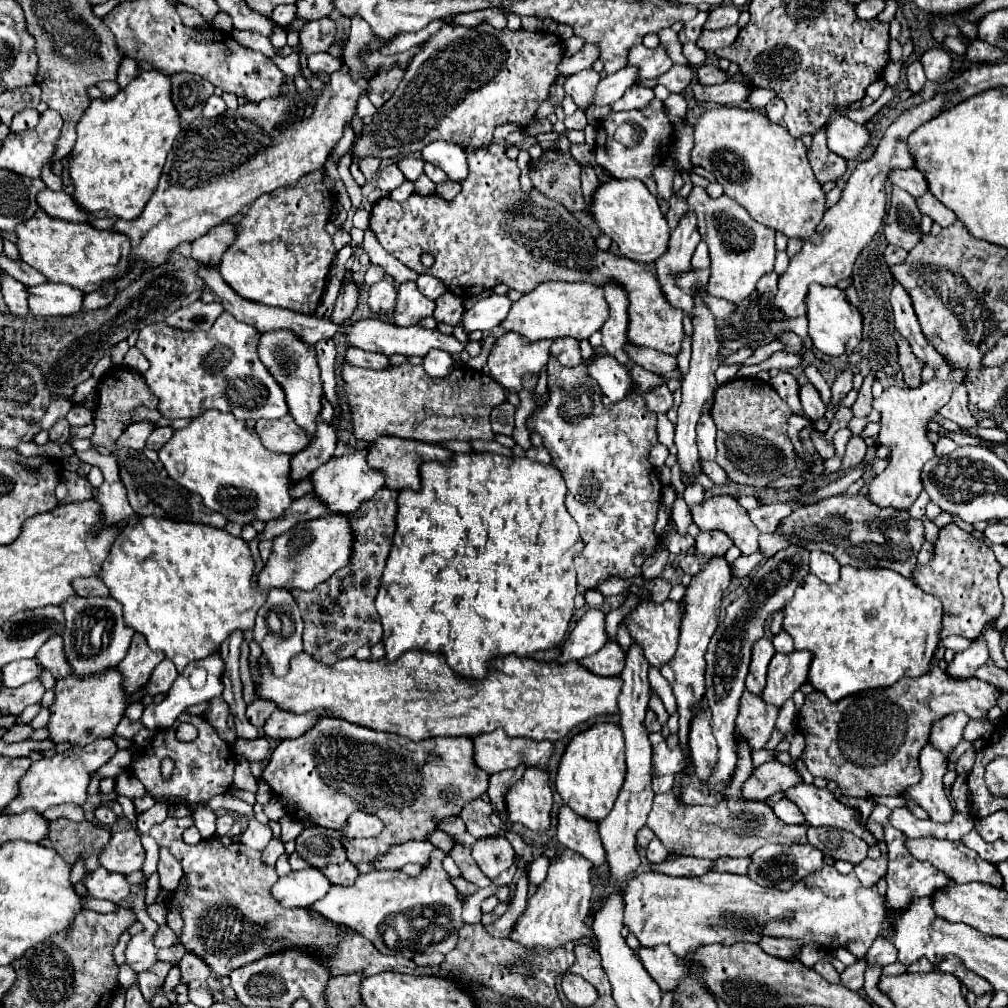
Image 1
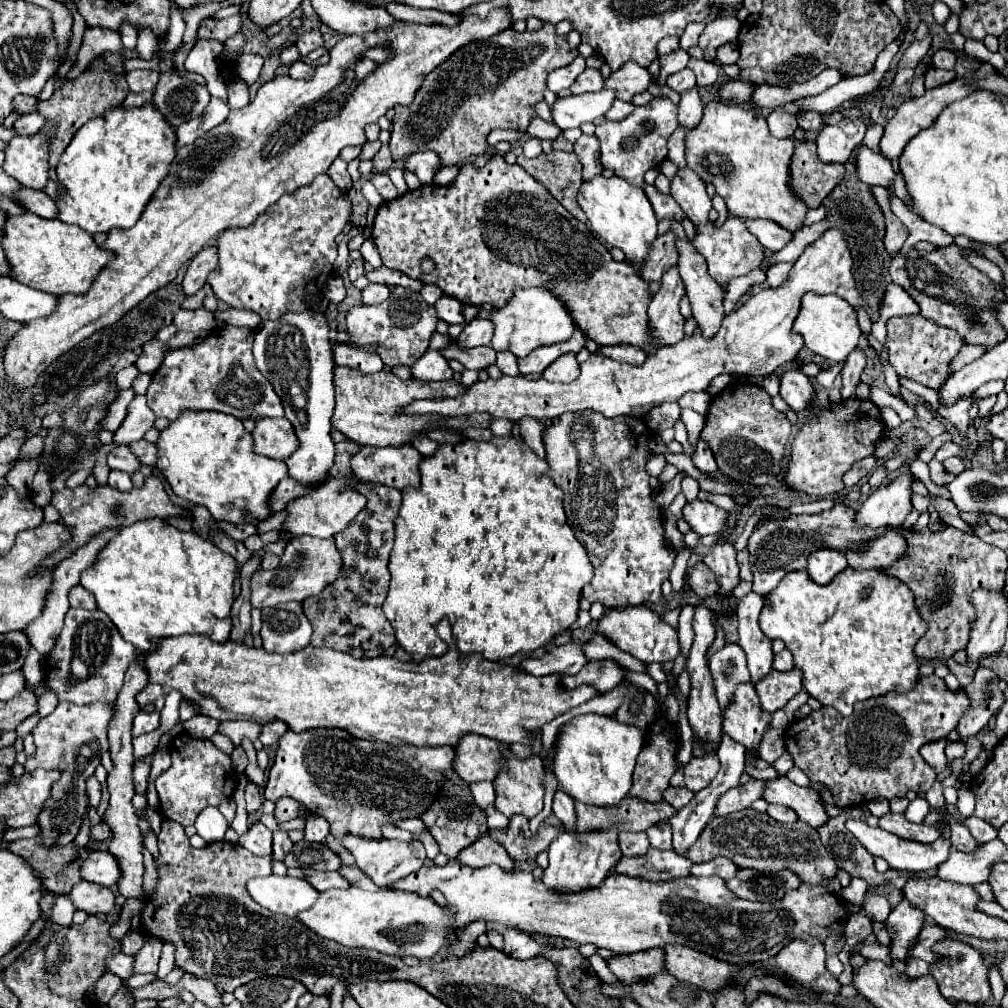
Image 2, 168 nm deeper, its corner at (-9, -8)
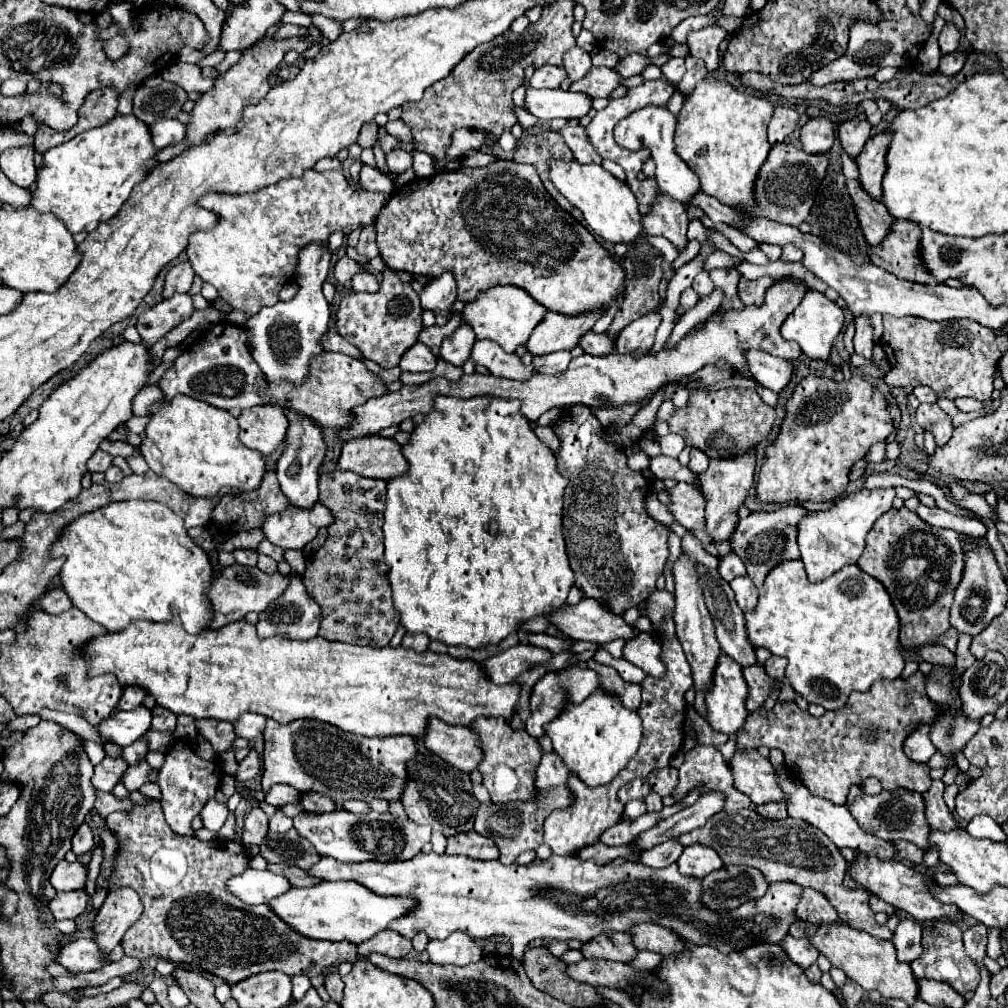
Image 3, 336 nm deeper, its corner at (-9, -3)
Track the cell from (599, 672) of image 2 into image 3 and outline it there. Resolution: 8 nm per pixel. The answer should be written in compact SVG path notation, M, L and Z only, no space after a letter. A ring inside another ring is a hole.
M571 665L569 669L563 669L563 671L549 671L545 673L545 677L541 677L537 681L537 685L533 687L533 693L531 693L531 717L527 719L525 723L525 729L529 735L533 737L543 737L543 725L553 721L555 717L559 717L559 713L565 711L567 705L579 705L581 701L585 701L593 691L599 689L599 673L595 673L593 669L581 669L577 665Z

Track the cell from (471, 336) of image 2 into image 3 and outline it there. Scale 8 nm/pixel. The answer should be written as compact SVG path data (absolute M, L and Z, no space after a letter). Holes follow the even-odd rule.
M461 325L459 329L455 329L455 333L451 337L447 337L441 345L441 357L457 367L463 367L463 363L469 359L471 349L475 343L475 331L471 331L471 325Z

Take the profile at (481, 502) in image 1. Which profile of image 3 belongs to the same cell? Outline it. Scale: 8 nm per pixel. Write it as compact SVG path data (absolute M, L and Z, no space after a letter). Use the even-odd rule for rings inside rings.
M437 397L433 411L435 411L435 413L429 413L423 423L415 425L415 429L413 429L413 433L411 433L411 441L409 441L407 445L403 445L403 455L407 457L407 461L409 461L409 465L411 465L409 471L407 471L405 475L401 475L401 477L395 477L393 481L387 481L387 491L389 491L389 493L387 493L387 507L385 507L383 537L385 537L385 563L389 565L387 577L389 577L389 585L391 585L391 589L393 589L393 605L395 605L395 609L397 609L397 613L399 613L399 625L405 627L407 633L425 633L425 635L429 635L431 641L441 641L441 643L453 645L453 647L465 645L465 647L471 647L471 649L479 649L479 647L485 647L485 645L497 645L497 643L501 643L507 635L517 633L517 631L519 631L519 625L521 625L523 621L533 619L533 617L541 617L541 615L547 615L547 613L553 613L555 609L567 605L569 589L571 589L573 583L575 583L575 573L573 573L573 569L571 569L571 565L569 565L567 543L565 543L565 537L563 537L563 521L561 521L561 517L563 517L563 491L565 491L565 487L567 487L567 479L557 473L553 451L551 451L545 443L541 443L541 441L537 439L537 435L533 433L529 421L527 421L525 417L521 417L521 413L519 413L519 401L505 401L505 399L497 399L497 397L479 397L479 399L477 399L477 397L475 397L475 399Z

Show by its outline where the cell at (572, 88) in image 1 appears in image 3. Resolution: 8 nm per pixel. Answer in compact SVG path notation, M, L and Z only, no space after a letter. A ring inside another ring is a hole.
M579 47L569 49L567 57L563 59L563 67L567 69L571 81L579 81L579 79L583 79L589 73L589 69L591 69L591 57L589 57L589 53L585 53Z

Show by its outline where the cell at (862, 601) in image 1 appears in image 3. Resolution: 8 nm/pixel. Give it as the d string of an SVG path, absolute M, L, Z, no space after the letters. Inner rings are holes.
M787 561L777 565L767 577L755 611L745 615L747 633L755 647L767 647L773 655L787 657L785 677L791 687L807 699L807 703L823 705L825 709L841 709L851 691L867 691L873 681L895 681L905 669L905 659L899 647L899 615L891 597L875 577L869 577L859 565L845 565L835 577L811 583L803 561Z

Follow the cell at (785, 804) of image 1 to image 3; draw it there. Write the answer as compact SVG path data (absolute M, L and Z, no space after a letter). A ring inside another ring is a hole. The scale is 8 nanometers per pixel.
M765 803L757 805L755 809L759 815L769 817L769 819L785 819L787 817L787 805L785 803Z

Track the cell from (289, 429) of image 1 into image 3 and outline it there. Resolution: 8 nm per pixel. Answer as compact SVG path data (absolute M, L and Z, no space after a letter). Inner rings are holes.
M259 405L243 409L239 417L241 435L239 439L249 449L261 451L263 455L273 453L285 439L289 421L277 405Z

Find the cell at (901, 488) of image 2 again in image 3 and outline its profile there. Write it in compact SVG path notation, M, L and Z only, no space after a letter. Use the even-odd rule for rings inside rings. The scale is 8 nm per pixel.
M893 487L861 489L835 503L829 511L807 515L805 521L801 521L799 525L799 551L809 581L819 583L837 573L841 567L857 563L857 559L865 549L865 535L869 533L873 523L893 507L895 497L897 495Z

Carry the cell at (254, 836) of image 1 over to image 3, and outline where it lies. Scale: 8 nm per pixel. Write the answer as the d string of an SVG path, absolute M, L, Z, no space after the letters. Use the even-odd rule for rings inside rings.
M255 807L249 811L247 819L245 819L245 825L243 825L243 831L241 831L241 841L245 847L253 847L253 845L261 845L265 839L267 839L267 827L269 823L269 817L263 813L261 807Z

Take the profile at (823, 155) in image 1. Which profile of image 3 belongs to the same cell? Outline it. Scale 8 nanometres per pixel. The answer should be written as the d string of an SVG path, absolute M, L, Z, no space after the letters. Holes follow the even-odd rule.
M779 143L771 149L771 153L769 153L769 157L763 165L763 173L759 173L759 185L755 185L755 197L759 197L759 203L761 203L759 211L757 209L741 209L741 207L735 207L735 209L739 209L739 213L749 213L749 215L755 215L755 217L771 217L773 221L783 221L787 225L799 225L811 213L817 187L823 181L823 177L827 173L827 167L829 167L827 155L811 155L811 153L805 153L797 145Z

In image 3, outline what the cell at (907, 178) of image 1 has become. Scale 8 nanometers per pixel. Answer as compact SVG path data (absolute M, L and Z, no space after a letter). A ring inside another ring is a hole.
M845 121L839 129L839 139L843 149L847 151L847 155L855 161L857 155L863 149L863 143L867 143L871 133L871 125L869 121Z

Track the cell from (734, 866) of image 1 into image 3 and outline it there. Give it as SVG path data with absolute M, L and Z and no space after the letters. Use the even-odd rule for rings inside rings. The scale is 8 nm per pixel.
M691 845L685 847L683 855L677 861L679 871L683 875L691 875L691 877L705 877L717 869L723 869L723 861L719 857L719 853L715 849L703 847L703 845Z

